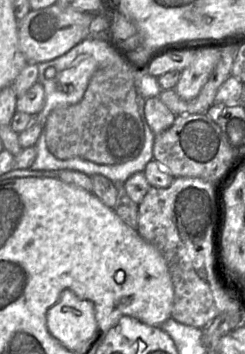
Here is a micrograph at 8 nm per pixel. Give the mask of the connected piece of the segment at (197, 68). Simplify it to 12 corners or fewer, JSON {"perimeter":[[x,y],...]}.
{"perimeter":[[202,49],[182,72],[174,90],[194,99],[221,57]]}

